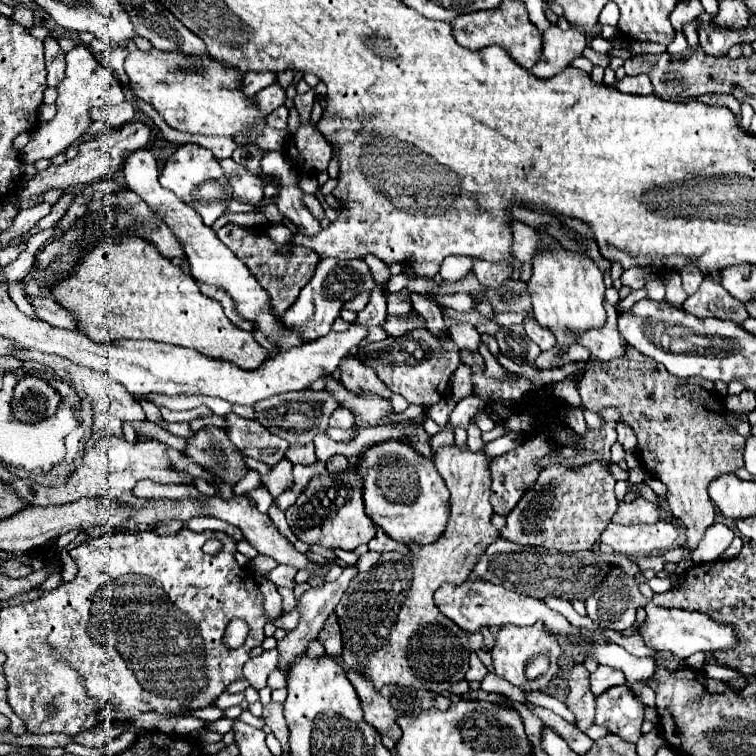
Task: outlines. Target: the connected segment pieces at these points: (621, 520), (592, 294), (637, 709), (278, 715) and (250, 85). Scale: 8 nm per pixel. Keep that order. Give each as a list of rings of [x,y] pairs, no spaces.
[[[635,500],[635,502],[619,502],[619,508],[613,516],[613,522],[621,525],[655,524],[659,522],[657,504],[649,500]]]
[[[557,244],[551,250],[535,256],[533,276],[527,282],[533,292],[533,314],[541,326],[545,326],[555,338],[563,354],[571,344],[589,332],[605,326],[605,308],[603,308],[603,274],[597,264],[581,250],[569,250],[563,244]]]
[[[625,684],[613,686],[597,698],[595,724],[627,742],[637,742],[641,736],[643,708],[645,704],[637,700]]]
[[[269,702],[263,708],[263,720],[271,728],[271,732],[275,734],[275,738],[281,742],[283,750],[289,750],[289,730],[287,730],[285,716],[283,716],[283,704]]]
[[[249,72],[249,74],[245,74],[245,78],[241,82],[241,94],[245,98],[253,98],[257,92],[261,92],[263,88],[267,88],[273,82],[275,82],[275,76],[271,72],[263,72],[263,74]]]

